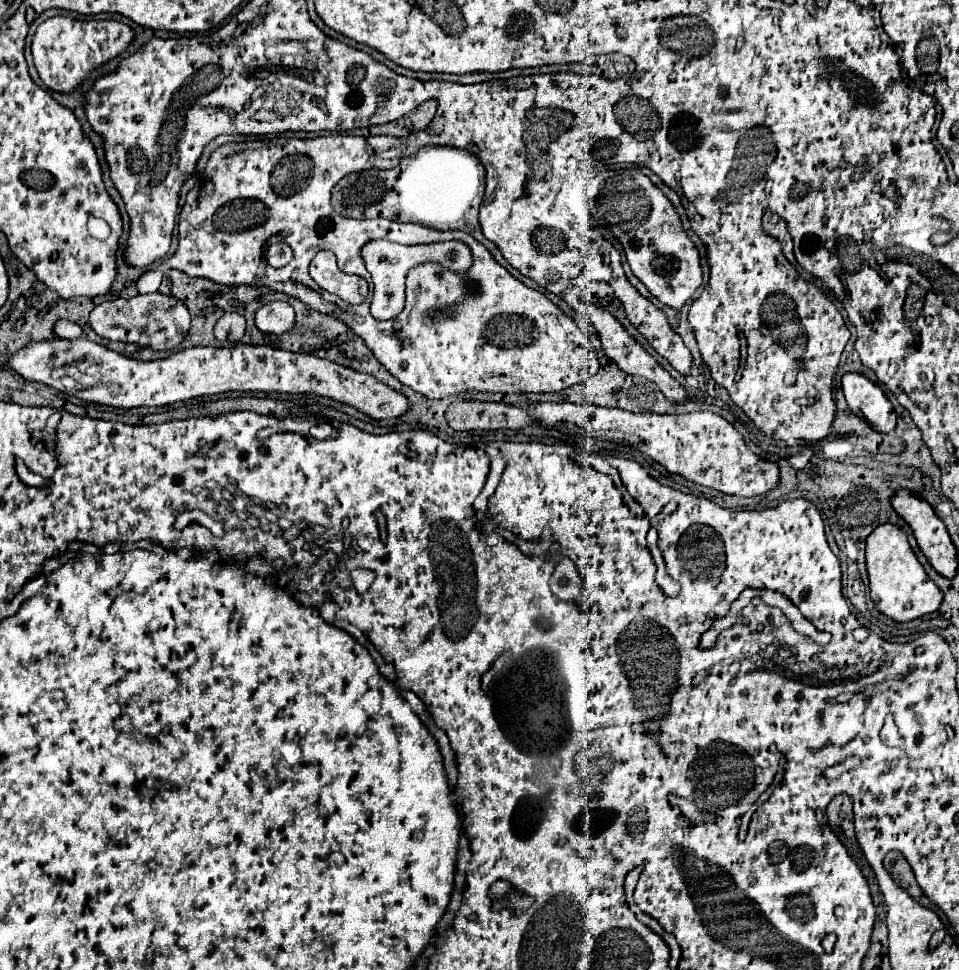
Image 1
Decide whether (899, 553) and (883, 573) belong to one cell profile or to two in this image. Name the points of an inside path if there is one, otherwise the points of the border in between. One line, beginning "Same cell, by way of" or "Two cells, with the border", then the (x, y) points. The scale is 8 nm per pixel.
Same cell, by way of (891, 566)

